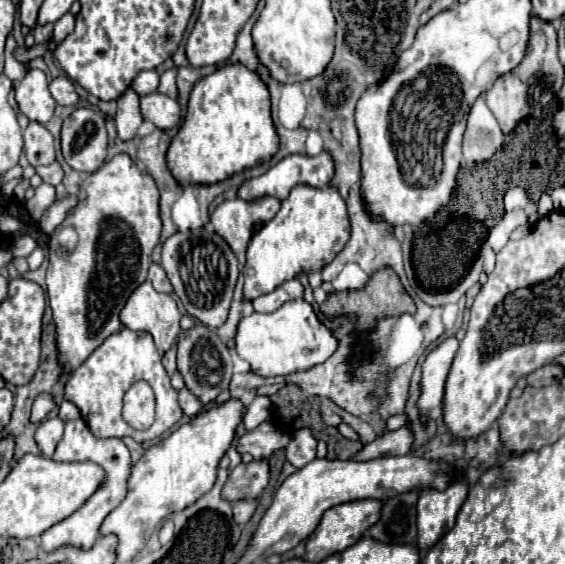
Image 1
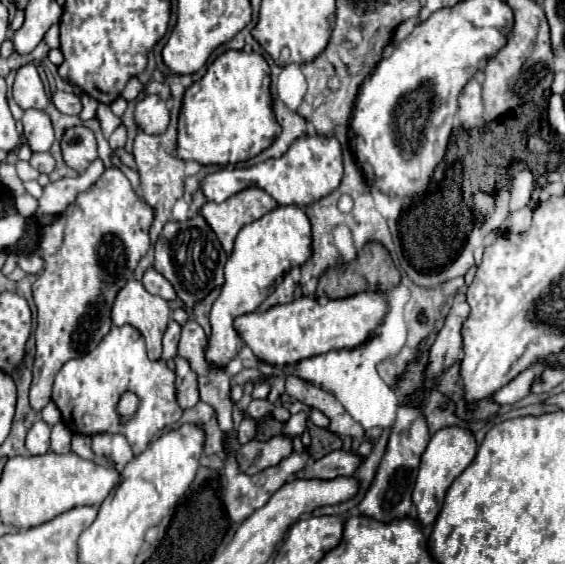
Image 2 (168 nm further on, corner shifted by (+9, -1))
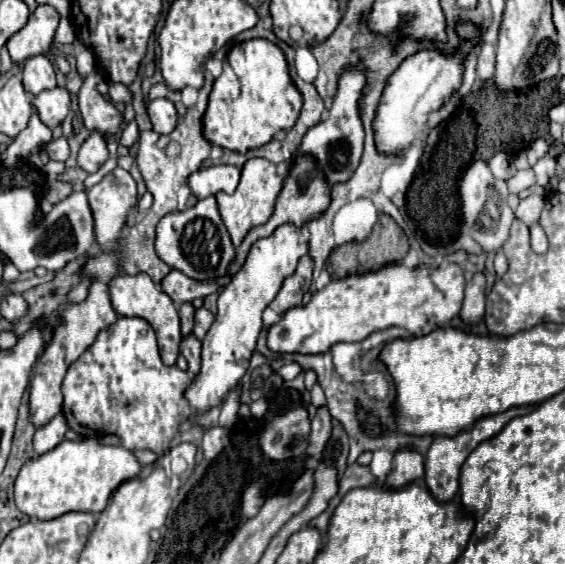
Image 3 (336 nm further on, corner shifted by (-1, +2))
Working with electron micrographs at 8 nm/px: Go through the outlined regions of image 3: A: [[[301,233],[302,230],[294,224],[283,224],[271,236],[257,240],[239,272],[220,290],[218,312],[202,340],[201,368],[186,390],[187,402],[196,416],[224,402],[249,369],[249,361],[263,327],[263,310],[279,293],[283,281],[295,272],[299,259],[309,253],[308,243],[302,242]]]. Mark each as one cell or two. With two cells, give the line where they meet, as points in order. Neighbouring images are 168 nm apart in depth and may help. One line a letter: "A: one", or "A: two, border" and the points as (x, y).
A: one

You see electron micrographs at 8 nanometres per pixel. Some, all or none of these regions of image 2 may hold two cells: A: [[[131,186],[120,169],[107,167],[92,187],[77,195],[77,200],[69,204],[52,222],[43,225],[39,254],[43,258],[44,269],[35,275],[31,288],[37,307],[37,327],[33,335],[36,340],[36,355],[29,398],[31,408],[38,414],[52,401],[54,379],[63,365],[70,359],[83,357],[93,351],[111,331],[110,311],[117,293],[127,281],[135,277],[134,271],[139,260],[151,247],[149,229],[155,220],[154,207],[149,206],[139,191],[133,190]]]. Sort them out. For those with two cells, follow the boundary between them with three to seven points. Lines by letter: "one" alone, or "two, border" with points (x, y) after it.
A: one

